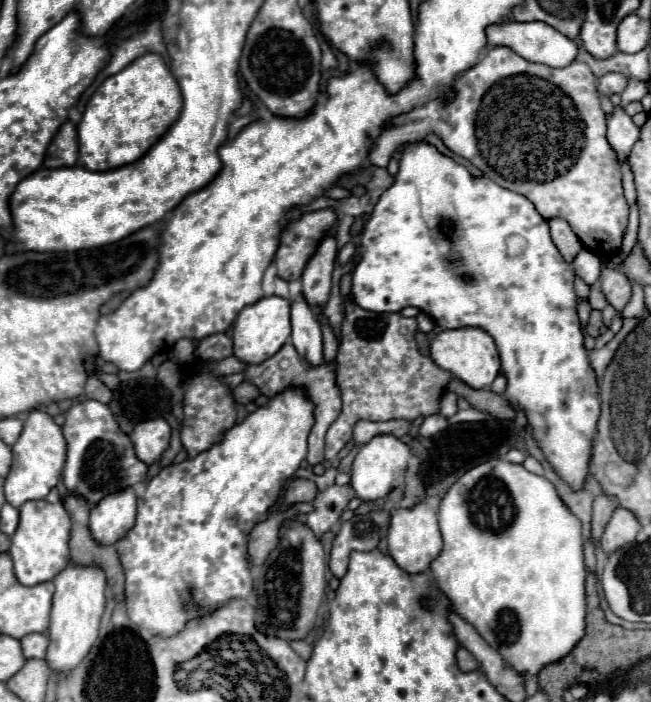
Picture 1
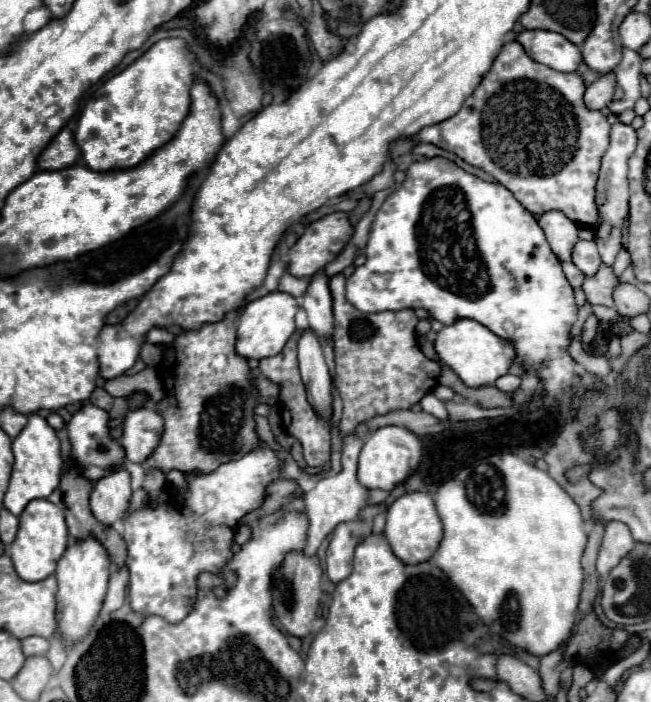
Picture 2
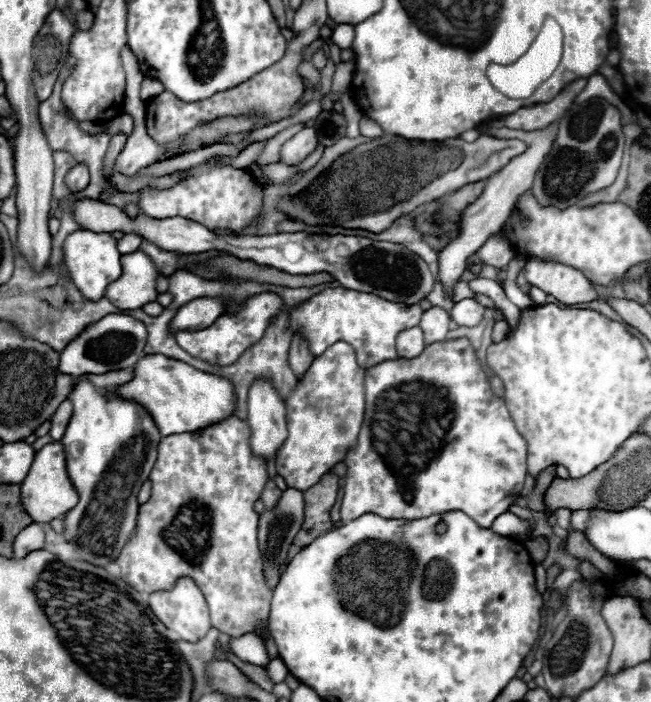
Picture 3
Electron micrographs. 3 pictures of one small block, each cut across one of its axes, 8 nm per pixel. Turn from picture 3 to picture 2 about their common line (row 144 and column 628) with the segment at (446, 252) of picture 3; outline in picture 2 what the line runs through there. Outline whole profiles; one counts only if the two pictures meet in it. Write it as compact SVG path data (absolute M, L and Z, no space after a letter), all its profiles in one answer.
M608 522L596 564L600 576L606 576L632 548L634 538L630 534L630 528L624 522Z

